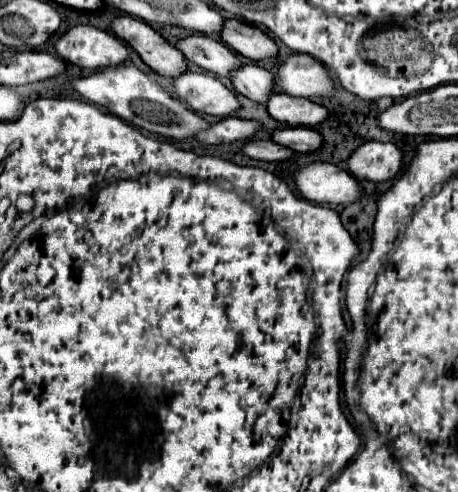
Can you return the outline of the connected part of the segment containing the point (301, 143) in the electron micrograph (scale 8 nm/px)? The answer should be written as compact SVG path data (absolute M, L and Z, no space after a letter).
M287 126L271 130L271 140L293 152L313 152L321 146L321 134L305 126Z

